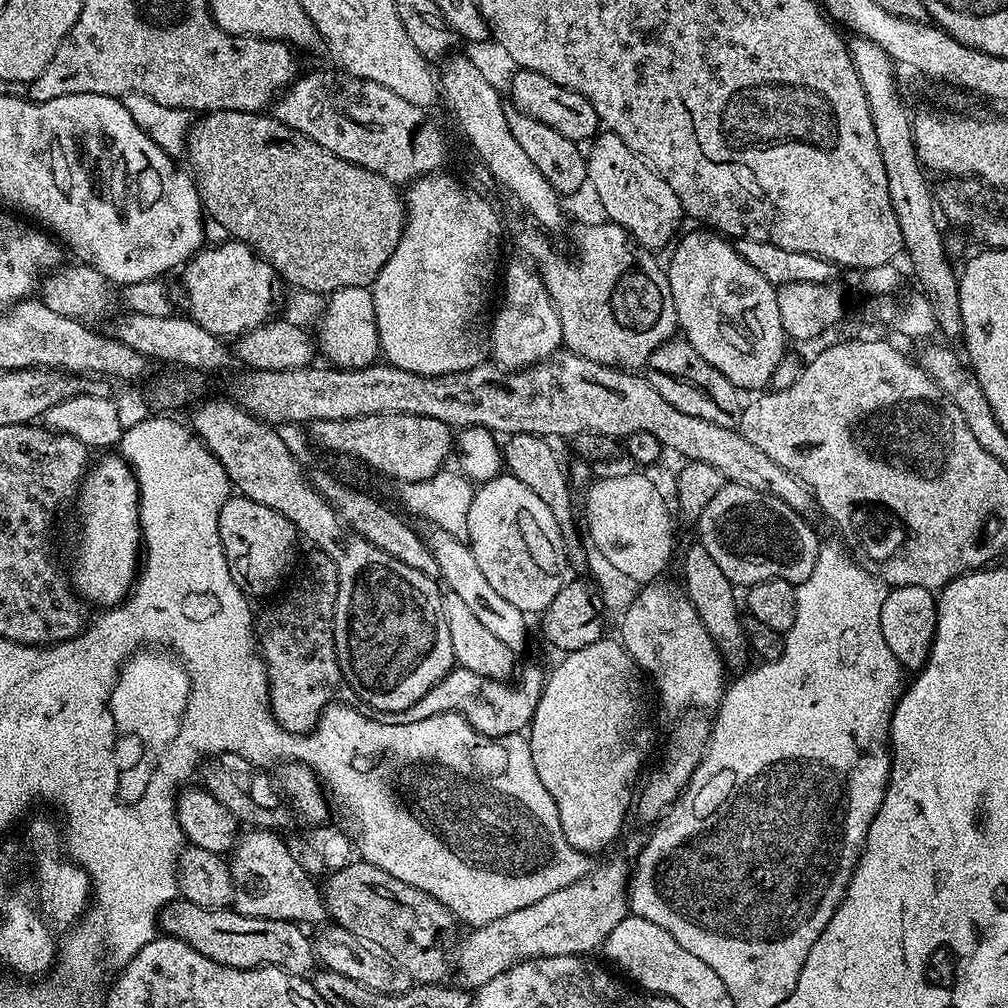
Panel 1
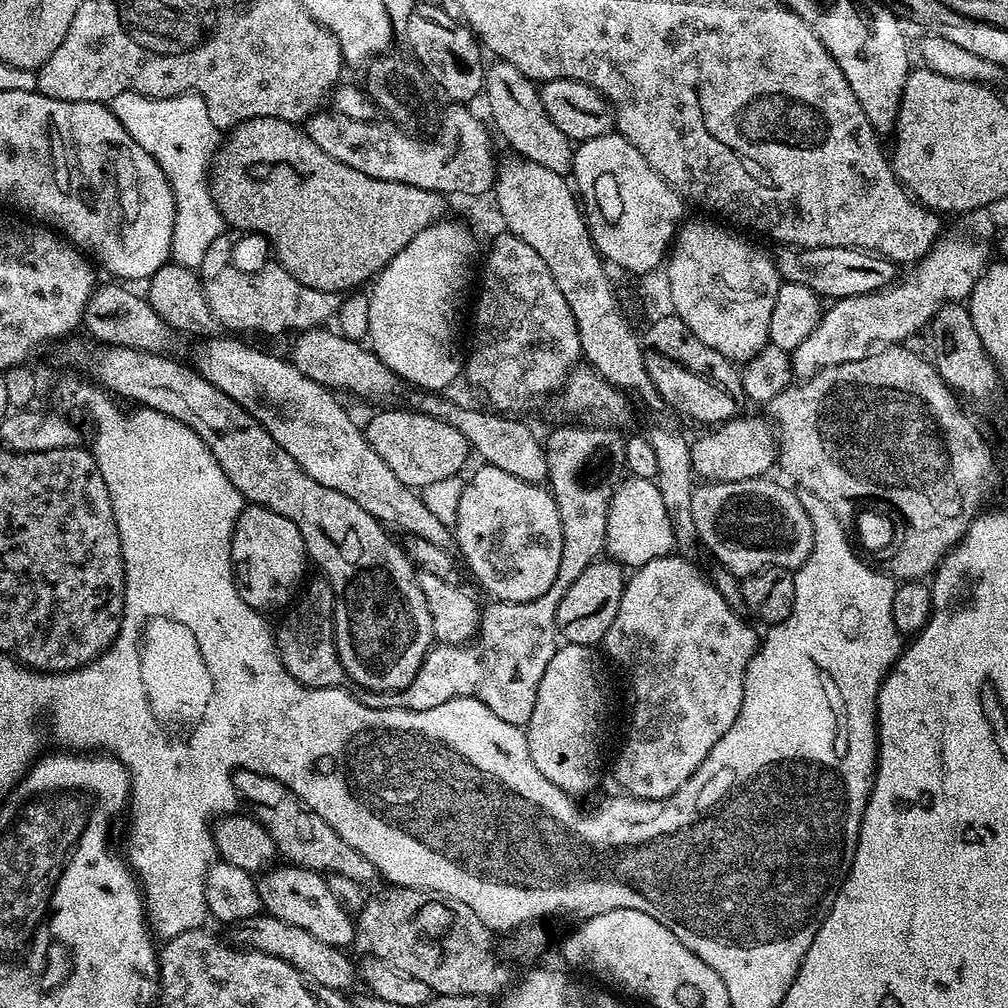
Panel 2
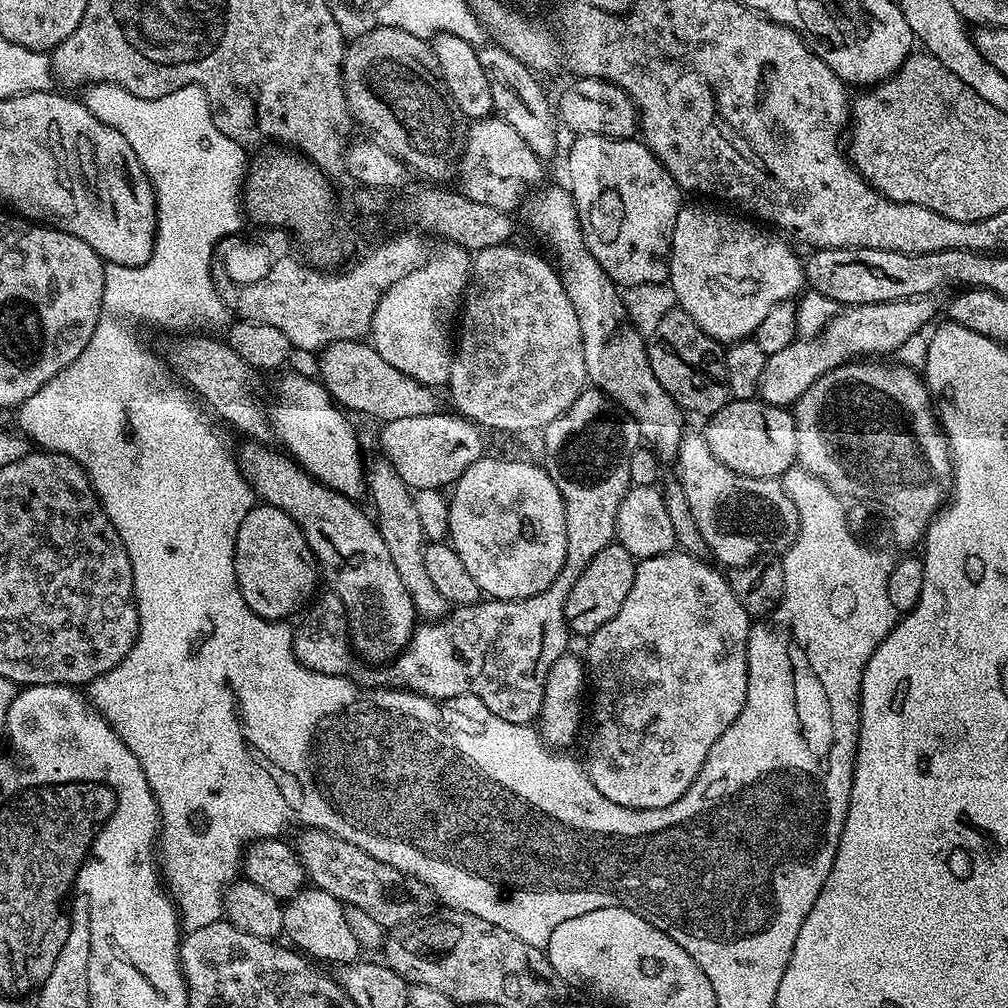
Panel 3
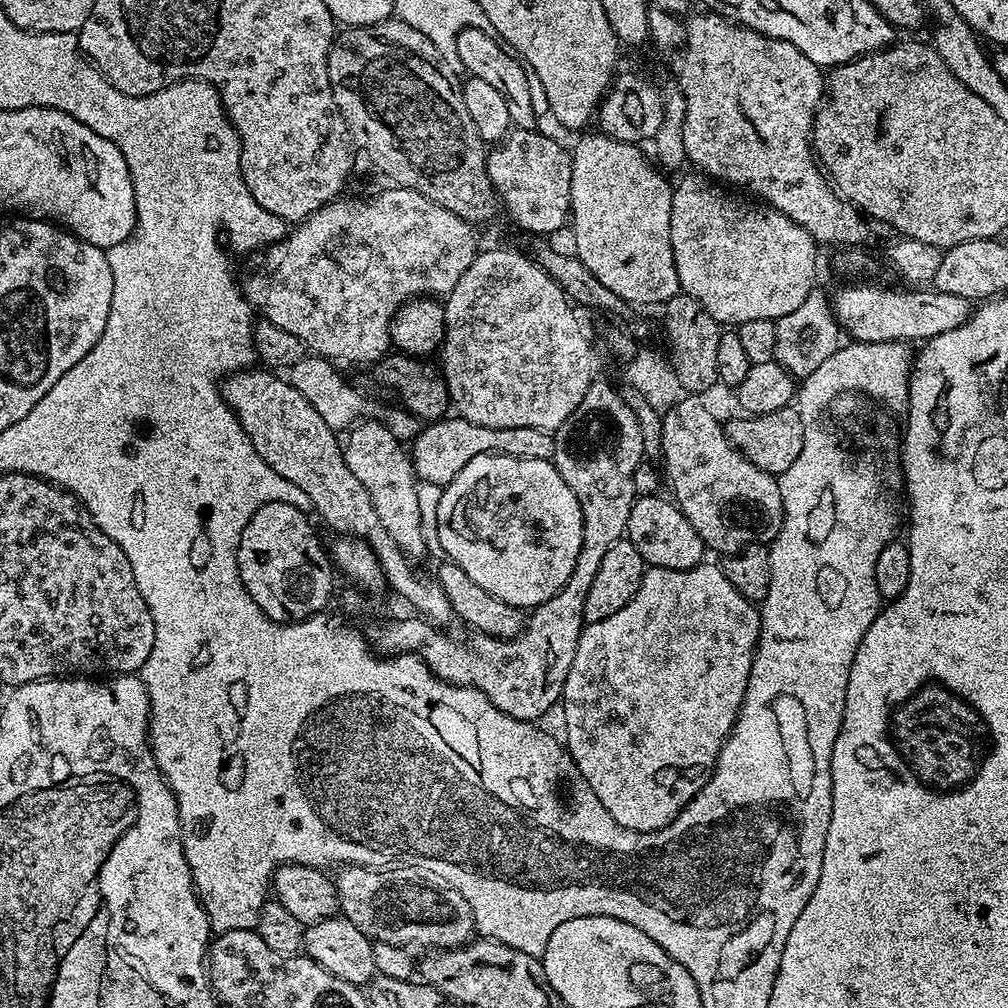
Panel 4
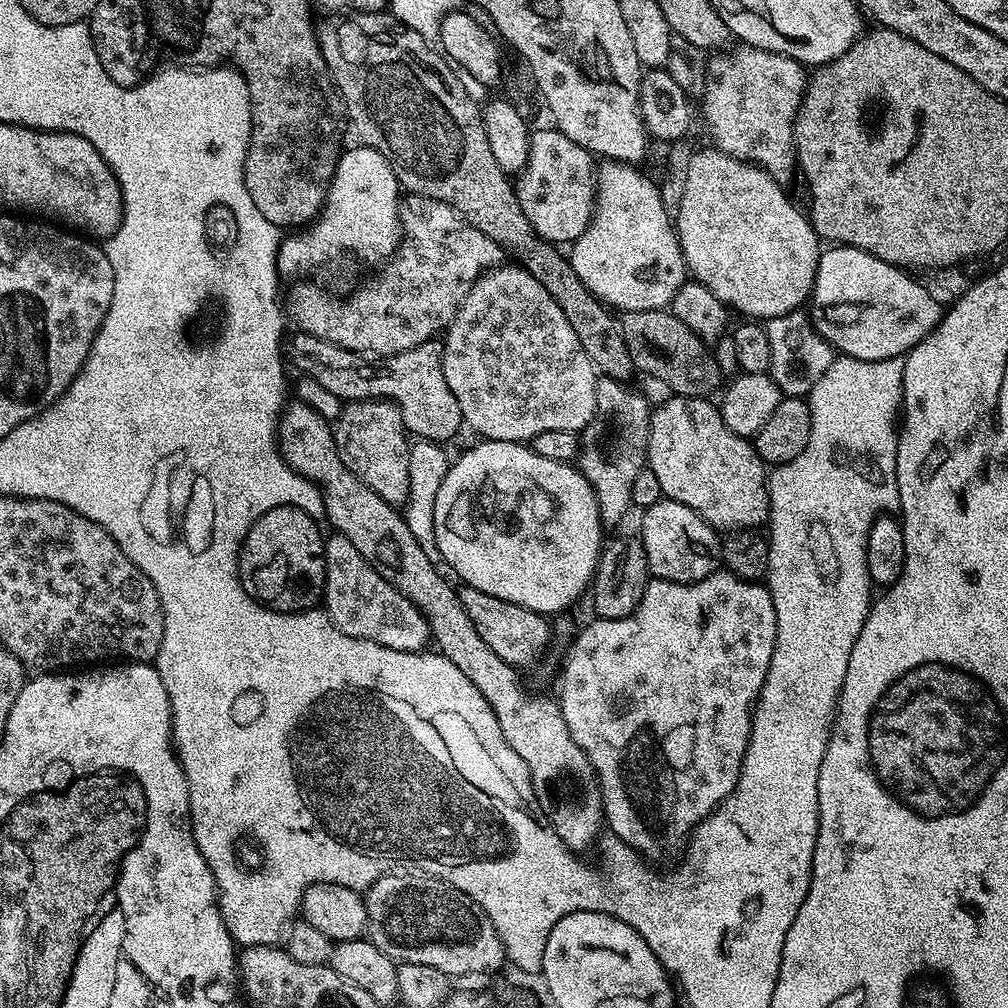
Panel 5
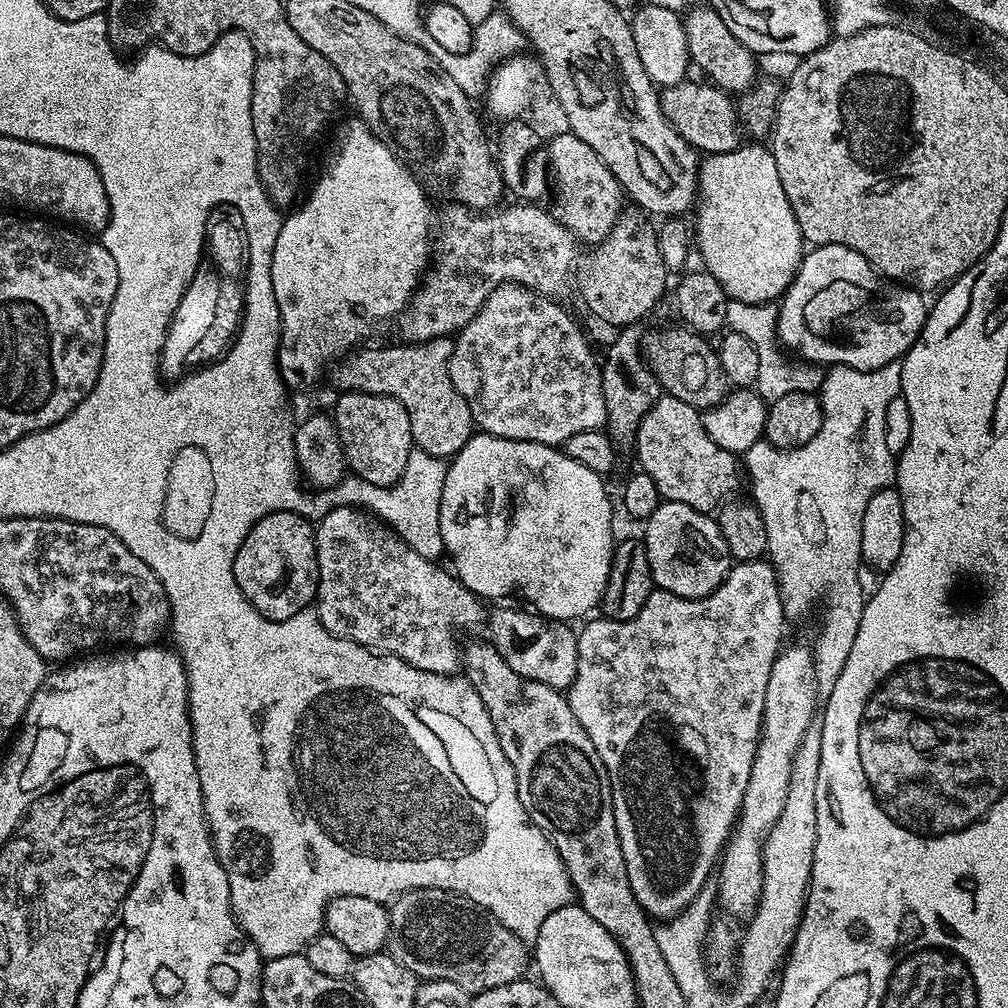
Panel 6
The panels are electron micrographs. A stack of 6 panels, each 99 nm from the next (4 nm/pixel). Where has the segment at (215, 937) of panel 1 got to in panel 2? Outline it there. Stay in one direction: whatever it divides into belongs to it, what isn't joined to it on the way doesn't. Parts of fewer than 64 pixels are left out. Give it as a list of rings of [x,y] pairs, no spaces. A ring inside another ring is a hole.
[[[261,914],[239,920],[231,925],[230,932],[232,932],[230,940],[233,945],[244,950],[265,952],[274,958],[282,958],[282,962],[294,966],[307,980],[319,987],[344,994],[349,991],[347,988],[352,983],[357,983],[357,965],[354,960],[352,964],[351,958],[347,956],[349,953],[345,949],[330,946],[330,942],[322,942],[319,938],[314,938],[314,934],[309,934],[298,926],[290,926],[290,922],[282,922],[273,916]]]

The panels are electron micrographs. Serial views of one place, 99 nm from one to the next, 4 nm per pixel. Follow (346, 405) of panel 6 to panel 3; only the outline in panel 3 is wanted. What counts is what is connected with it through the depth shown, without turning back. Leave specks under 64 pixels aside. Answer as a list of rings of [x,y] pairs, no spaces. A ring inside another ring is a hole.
[[[379,458],[373,462],[366,472],[366,484],[370,494],[372,490],[372,504],[376,507],[374,519],[376,528],[382,534],[382,542],[386,542],[386,550],[390,550],[390,558],[394,561],[394,570],[402,577],[406,585],[406,592],[416,607],[417,617],[428,622],[445,619],[450,605],[442,594],[438,594],[434,582],[430,582],[430,574],[426,570],[426,554],[424,553],[425,539],[422,522],[418,519],[418,510],[414,506],[414,492],[398,474],[391,461]]]

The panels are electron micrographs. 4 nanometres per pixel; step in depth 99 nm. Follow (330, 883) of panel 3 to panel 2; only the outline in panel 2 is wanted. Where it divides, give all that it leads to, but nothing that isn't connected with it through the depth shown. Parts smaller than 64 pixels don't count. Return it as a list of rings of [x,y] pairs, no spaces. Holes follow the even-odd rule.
[[[288,792],[281,803],[275,806],[254,806],[252,814],[274,838],[277,853],[288,859],[285,861],[291,865],[321,874],[337,872],[363,886],[368,886],[372,879],[377,879],[378,873],[373,864],[365,856],[358,854],[354,846],[338,838],[338,834],[326,823],[324,817],[319,816],[301,799],[299,801],[294,793]]]

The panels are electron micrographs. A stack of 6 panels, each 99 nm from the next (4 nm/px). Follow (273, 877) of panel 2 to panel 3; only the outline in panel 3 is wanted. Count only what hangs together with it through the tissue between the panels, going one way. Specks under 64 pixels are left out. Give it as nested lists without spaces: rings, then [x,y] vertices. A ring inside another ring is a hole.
[[[305,886],[297,896],[284,904],[283,935],[289,936],[293,940],[291,943],[303,955],[315,961],[325,960],[331,966],[353,964],[355,960],[361,959],[362,949],[346,922],[344,909],[345,905],[334,898],[334,894],[326,894],[326,890],[315,886]]]

